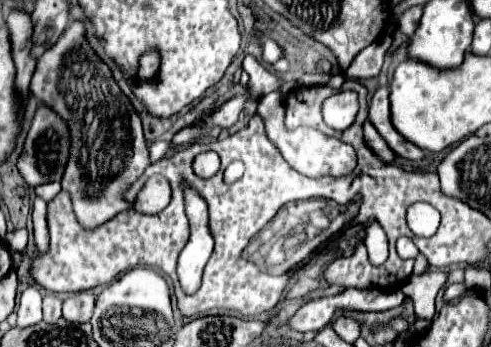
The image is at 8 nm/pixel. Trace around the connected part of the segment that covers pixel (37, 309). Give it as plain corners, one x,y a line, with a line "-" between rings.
28,286
18,304
18,326
28,328
42,320
42,294
36,286

